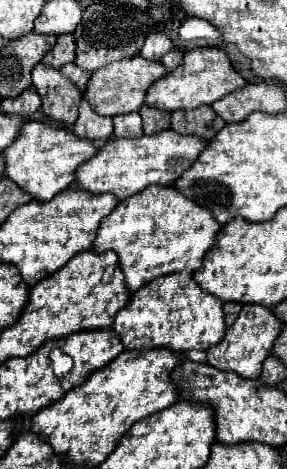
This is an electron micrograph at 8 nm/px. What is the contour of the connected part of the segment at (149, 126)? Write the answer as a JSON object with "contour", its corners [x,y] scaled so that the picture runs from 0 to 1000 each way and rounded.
{"contour":[[[498,224],[484,232],[484,241],[498,254],[498,284],[505,288],[533,288],[547,279],[589,275],[589,249],[596,249],[589,237],[561,237],[561,232],[533,232],[533,228]]]}

